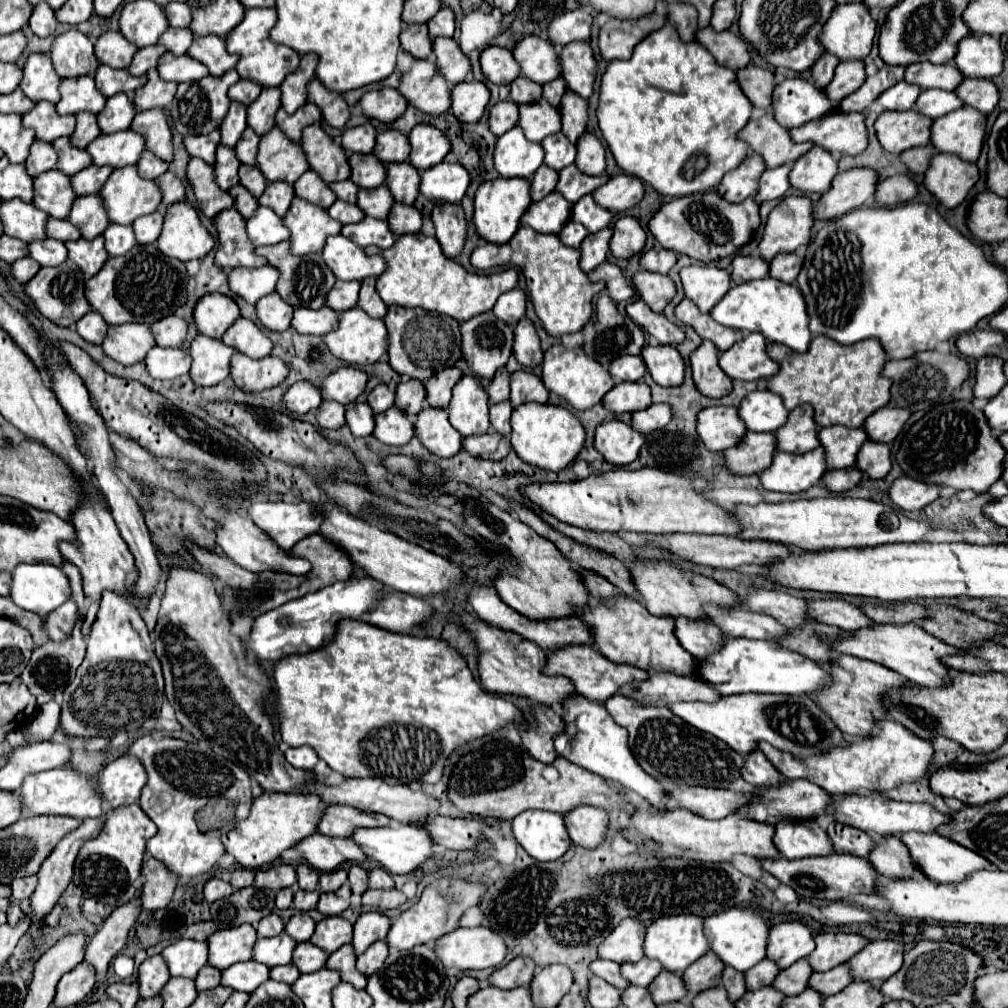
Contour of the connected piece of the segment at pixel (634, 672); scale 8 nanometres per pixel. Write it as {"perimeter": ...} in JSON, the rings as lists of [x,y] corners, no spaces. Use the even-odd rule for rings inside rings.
{"perimeter":[[[569,644],[569,646],[563,646],[563,650],[561,648],[553,650],[551,654],[547,654],[547,664],[545,664],[543,672],[549,676],[557,674],[557,676],[569,678],[579,694],[585,694],[587,698],[593,698],[597,702],[605,702],[609,696],[619,692],[621,684],[625,684],[625,682],[645,680],[645,670],[639,670],[631,664],[609,662],[601,652],[595,652],[593,646],[589,646],[589,644]]]}

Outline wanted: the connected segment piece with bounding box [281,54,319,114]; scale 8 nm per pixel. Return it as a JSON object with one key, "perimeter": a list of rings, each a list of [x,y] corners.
{"perimeter":[[[303,54],[299,68],[285,78],[281,84],[281,104],[283,108],[293,114],[297,108],[305,106],[307,102],[307,84],[315,76],[317,68],[317,54]]]}

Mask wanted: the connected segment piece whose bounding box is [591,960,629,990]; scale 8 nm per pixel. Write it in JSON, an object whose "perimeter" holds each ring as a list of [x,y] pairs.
{"perimeter":[[[595,960],[593,966],[591,966],[591,972],[595,976],[605,978],[609,984],[617,986],[619,990],[625,990],[629,986],[629,982],[621,976],[621,964],[617,964],[617,962],[611,962],[611,960]]]}

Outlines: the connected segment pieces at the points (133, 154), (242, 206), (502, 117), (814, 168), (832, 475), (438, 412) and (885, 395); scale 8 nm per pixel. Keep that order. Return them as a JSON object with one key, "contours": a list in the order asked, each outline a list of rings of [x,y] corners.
{"contours":[[[[131,128],[113,132],[113,134],[101,134],[97,140],[93,140],[87,146],[87,152],[93,158],[93,164],[97,166],[107,164],[113,168],[137,164],[143,150],[145,150],[143,134],[137,134]]],[[[241,184],[233,186],[229,190],[229,194],[235,198],[235,208],[241,212],[241,216],[245,220],[251,218],[255,214],[255,210],[259,208],[259,200],[253,194],[249,194],[249,190],[245,190],[245,186],[241,186]]],[[[511,100],[497,102],[489,112],[489,126],[491,126],[491,132],[497,136],[517,126],[517,122],[519,122],[519,106]]],[[[813,146],[807,154],[803,154],[791,174],[789,182],[793,188],[801,192],[819,192],[825,194],[837,176],[837,160],[831,152],[827,152],[821,146]]],[[[851,466],[851,468],[841,468],[841,470],[829,470],[829,474],[825,474],[823,478],[823,484],[831,492],[845,492],[857,486],[861,478],[863,478],[863,472],[857,466]]],[[[425,408],[417,416],[415,434],[439,458],[451,458],[463,448],[463,436],[449,424],[449,412],[443,408]]],[[[817,336],[805,354],[797,354],[787,346],[773,342],[767,344],[767,354],[781,366],[781,370],[769,380],[767,388],[783,398],[787,410],[797,408],[803,402],[811,404],[819,426],[843,424],[849,428],[861,428],[873,412],[887,406],[891,400],[891,380],[881,376],[887,354],[877,338],[845,346],[827,336]]]]}

